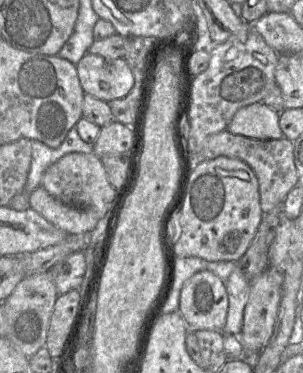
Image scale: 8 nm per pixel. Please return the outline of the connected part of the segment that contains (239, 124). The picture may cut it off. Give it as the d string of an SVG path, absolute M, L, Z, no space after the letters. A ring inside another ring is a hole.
M262 102L250 104L234 114L227 131L253 139L281 139L279 114Z

